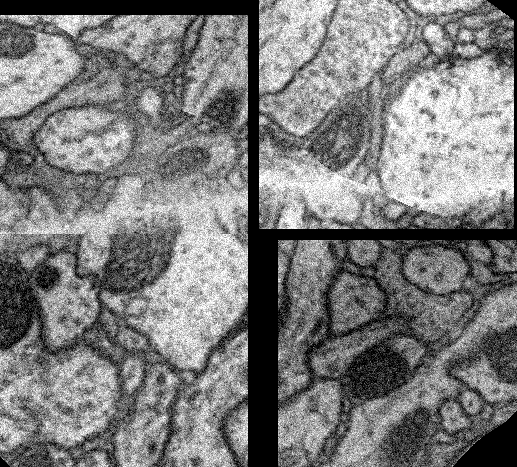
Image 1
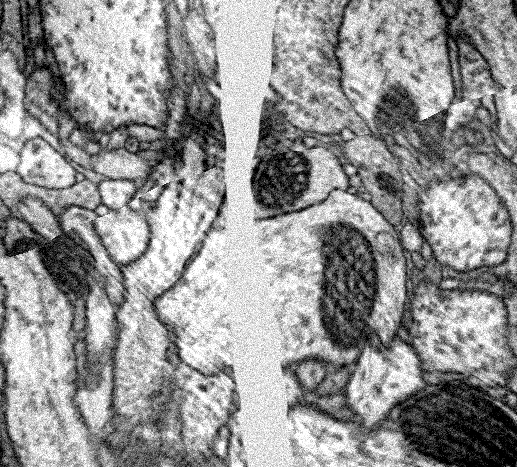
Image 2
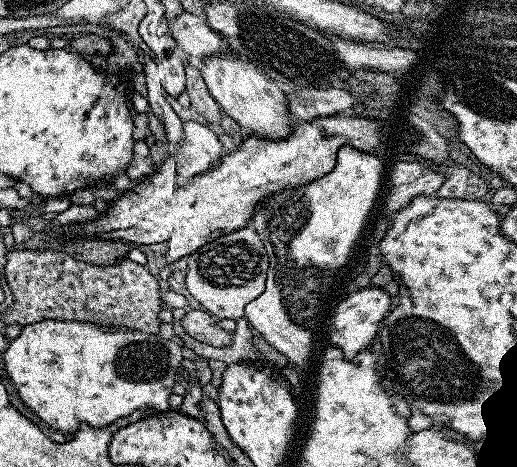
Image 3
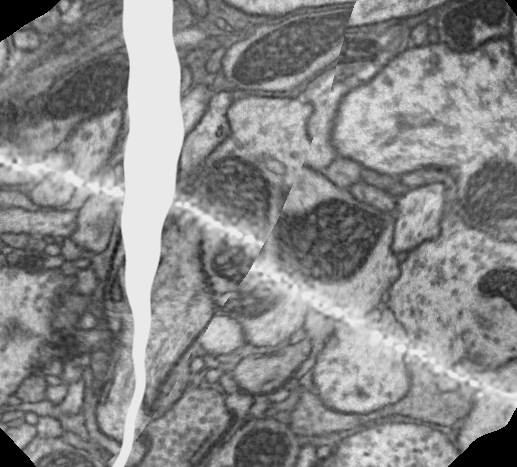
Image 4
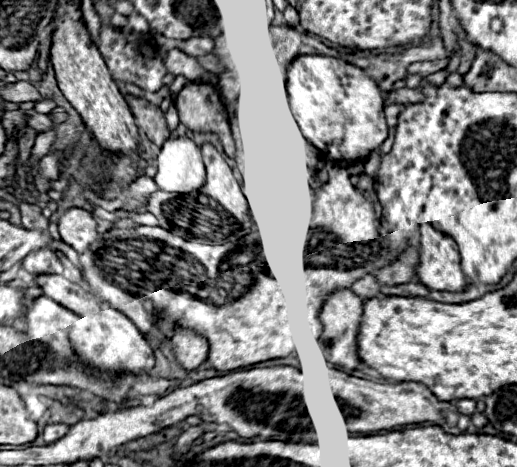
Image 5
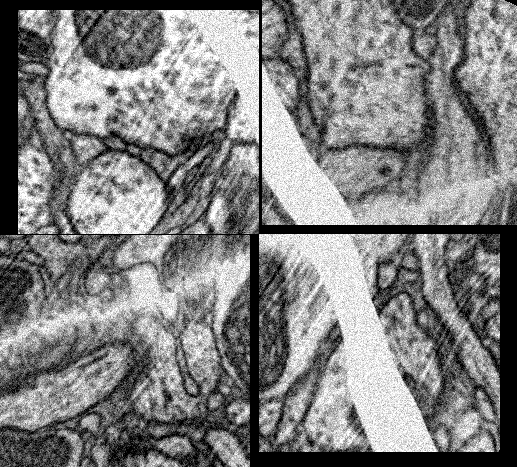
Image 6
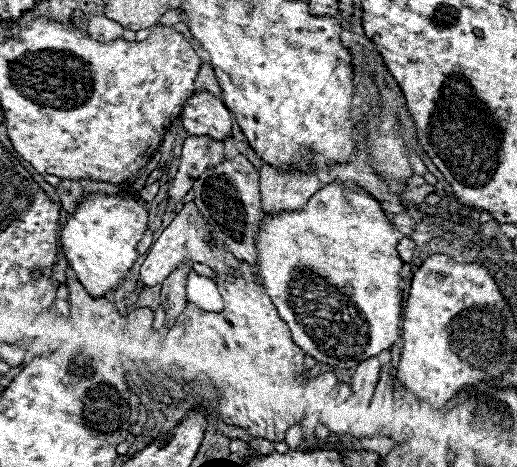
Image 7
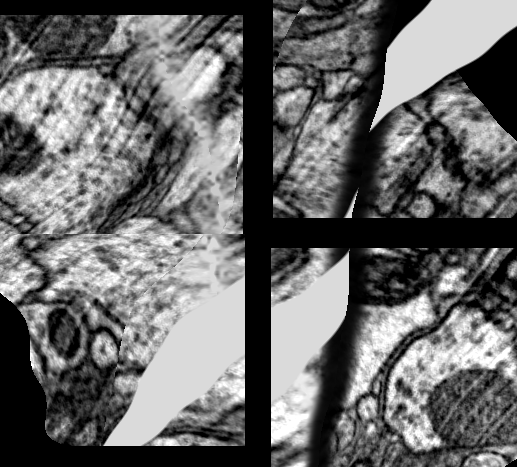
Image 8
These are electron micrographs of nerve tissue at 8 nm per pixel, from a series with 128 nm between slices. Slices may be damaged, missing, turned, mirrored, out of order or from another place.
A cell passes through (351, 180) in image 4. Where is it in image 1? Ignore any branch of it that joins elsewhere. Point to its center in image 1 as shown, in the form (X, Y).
(132, 369)

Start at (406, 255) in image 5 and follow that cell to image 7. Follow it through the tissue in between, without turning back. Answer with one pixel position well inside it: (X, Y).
(199, 153)

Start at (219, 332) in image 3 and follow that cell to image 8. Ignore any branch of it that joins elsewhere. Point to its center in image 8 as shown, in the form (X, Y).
(283, 77)

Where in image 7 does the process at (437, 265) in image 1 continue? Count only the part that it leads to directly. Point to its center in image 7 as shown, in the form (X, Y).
(365, 382)

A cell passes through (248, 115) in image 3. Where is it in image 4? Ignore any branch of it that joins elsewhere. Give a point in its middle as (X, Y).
(93, 143)

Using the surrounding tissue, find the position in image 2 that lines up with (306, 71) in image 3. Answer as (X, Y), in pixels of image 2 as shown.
(77, 262)

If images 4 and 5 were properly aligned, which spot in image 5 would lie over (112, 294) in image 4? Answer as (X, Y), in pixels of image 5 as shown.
(93, 174)

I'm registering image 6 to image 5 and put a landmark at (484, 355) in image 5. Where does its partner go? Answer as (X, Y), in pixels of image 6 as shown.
(373, 28)

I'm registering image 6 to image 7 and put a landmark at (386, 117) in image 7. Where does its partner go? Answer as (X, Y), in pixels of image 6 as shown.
(463, 165)

